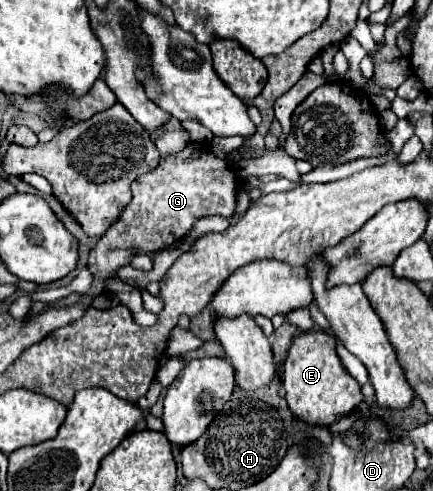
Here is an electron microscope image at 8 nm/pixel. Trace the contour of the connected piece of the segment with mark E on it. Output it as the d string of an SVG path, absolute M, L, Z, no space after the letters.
M310 328L306 332L298 332L294 338L292 338L292 344L290 344L290 350L288 350L288 356L286 356L286 362L284 362L284 378L282 378L282 384L286 388L286 402L288 402L288 408L290 412L306 422L306 424L318 424L322 422L324 426L328 424L334 424L338 422L342 416L348 416L354 412L354 408L358 408L358 404L364 400L362 392L360 392L360 384L348 374L348 370L344 368L344 364L340 362L340 356L336 352L336 338L324 330L316 330L316 328Z

